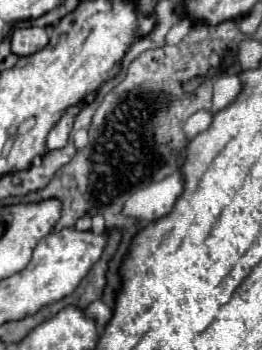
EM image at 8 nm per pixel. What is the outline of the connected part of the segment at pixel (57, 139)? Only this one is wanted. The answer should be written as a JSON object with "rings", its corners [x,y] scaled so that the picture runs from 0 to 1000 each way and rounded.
{"rings":[[[248,323],[225,351],[187,374],[179,386],[179,426],[187,431],[210,431],[210,426],[240,426],[256,414],[256,397],[263,397],[263,374],[279,363],[279,334],[263,323]]]}

